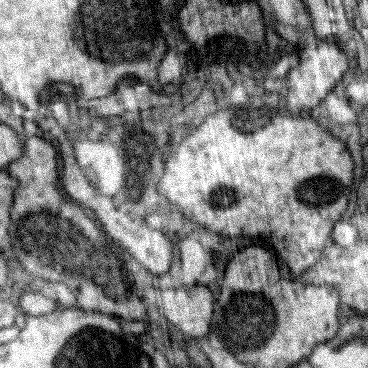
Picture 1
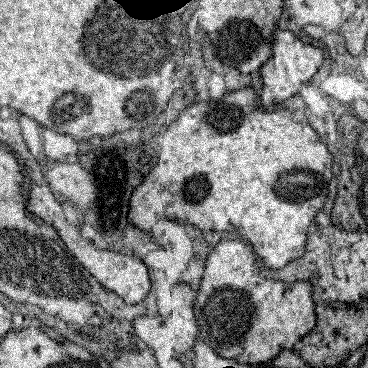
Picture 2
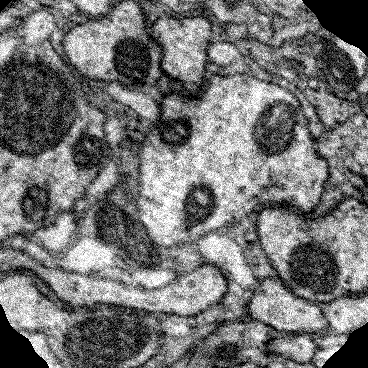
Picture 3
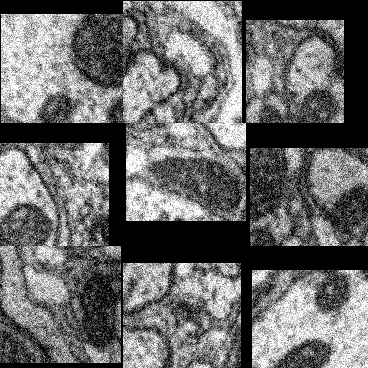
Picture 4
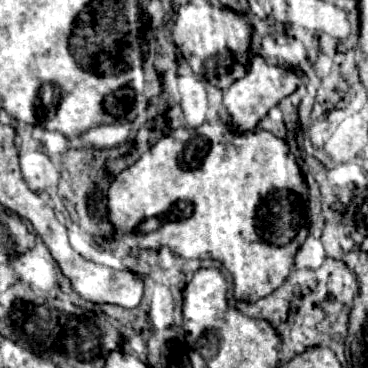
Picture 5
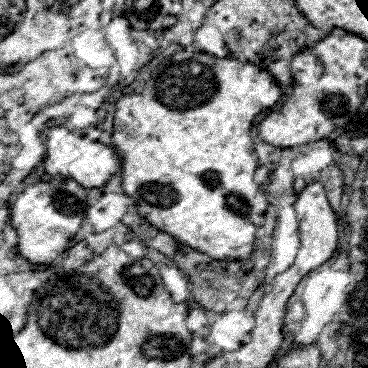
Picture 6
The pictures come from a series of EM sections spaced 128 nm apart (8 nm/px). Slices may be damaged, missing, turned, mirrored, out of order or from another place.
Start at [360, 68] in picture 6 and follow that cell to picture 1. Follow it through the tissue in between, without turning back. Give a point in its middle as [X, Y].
[268, 322]

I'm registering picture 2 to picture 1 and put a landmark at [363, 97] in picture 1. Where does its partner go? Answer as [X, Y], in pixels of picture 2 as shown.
[346, 87]

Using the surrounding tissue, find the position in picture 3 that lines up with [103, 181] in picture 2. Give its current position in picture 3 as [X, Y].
[114, 225]

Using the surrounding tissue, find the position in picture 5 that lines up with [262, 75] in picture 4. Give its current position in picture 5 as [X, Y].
[163, 301]

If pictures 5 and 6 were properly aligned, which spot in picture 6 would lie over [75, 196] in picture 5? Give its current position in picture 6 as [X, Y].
[236, 281]

